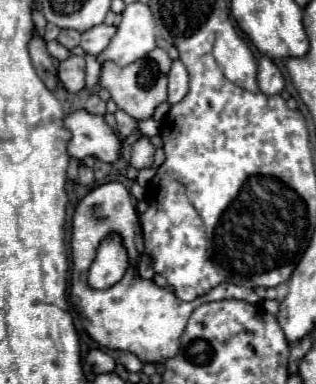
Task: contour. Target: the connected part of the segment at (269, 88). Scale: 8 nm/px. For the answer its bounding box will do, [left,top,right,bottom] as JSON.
[257,57,285,95]

